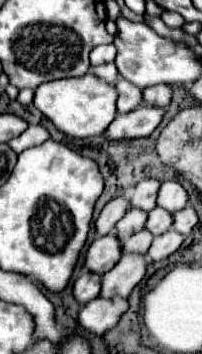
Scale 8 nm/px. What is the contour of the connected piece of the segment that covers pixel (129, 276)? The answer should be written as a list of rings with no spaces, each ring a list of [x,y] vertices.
[[[123,254],[123,258],[103,274],[103,288],[101,296],[103,298],[113,298],[113,296],[129,296],[131,290],[143,280],[147,272],[149,260],[145,254]]]

